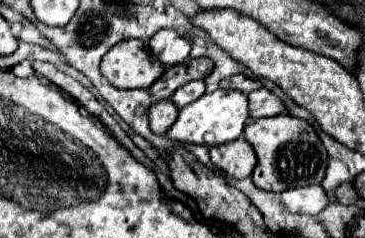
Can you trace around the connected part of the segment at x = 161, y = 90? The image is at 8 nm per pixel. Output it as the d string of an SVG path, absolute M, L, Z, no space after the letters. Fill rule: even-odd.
M192 61L192 63L172 65L148 87L148 93L154 101L170 99L170 95L180 85L184 85L192 79L204 79L206 73L210 73L210 61Z

